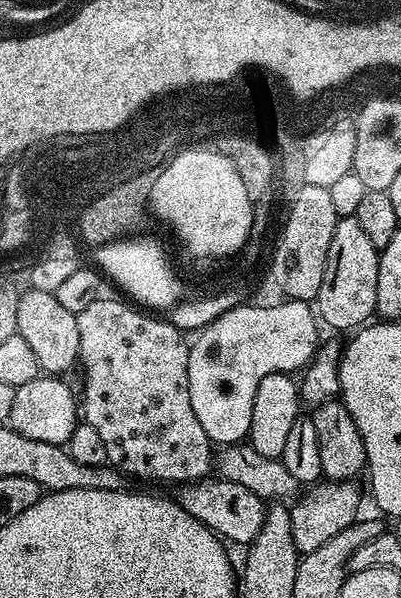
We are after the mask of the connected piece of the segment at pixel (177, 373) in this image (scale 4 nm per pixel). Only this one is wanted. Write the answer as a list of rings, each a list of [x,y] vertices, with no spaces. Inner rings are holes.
[[[106,295],[101,301],[87,303],[80,306],[77,313],[79,323],[79,358],[80,368],[85,368],[85,401],[83,397],[83,421],[84,424],[95,427],[95,431],[103,439],[107,447],[107,462],[112,468],[118,469],[126,478],[138,477],[141,481],[162,481],[165,485],[180,487],[188,485],[191,481],[206,480],[215,469],[215,448],[209,440],[211,434],[203,431],[199,419],[195,419],[195,411],[191,408],[191,391],[187,387],[187,363],[189,362],[189,345],[186,334],[176,329],[168,319],[150,315],[132,304],[121,301],[112,301],[112,296]]]

